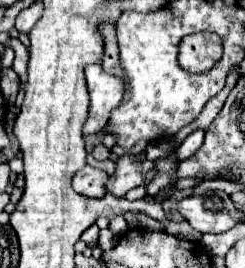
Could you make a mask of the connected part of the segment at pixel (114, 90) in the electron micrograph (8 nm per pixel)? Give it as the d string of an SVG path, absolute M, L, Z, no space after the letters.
M86 65L84 75L90 95L90 111L84 123L84 135L90 135L104 129L110 111L122 101L124 85L120 77L104 73L100 65Z

